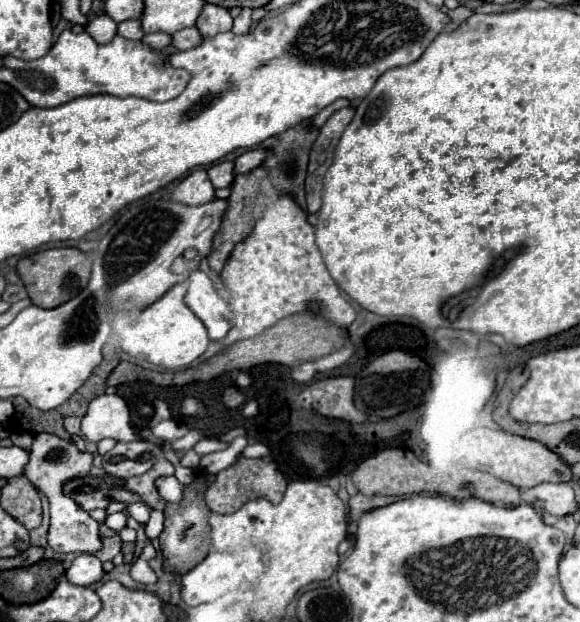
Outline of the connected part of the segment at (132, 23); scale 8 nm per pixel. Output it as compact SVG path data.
M124 20L124 22L120 22L118 24L118 34L120 36L124 36L124 38L130 38L130 40L140 40L142 36L144 36L144 32L142 32L142 28L140 28L140 22L138 20Z

